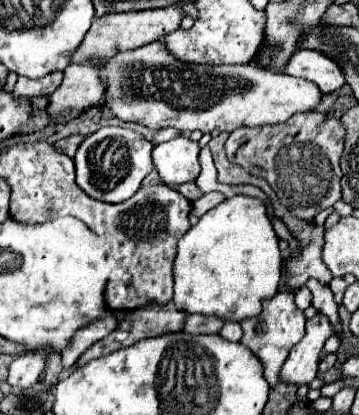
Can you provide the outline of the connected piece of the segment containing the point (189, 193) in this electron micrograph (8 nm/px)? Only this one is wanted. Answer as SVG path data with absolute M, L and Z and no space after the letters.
M186 182L186 184L182 184L182 186L178 186L176 188L180 194L184 194L190 202L194 202L196 198L200 198L200 190L198 190L198 186L196 186L196 182Z

